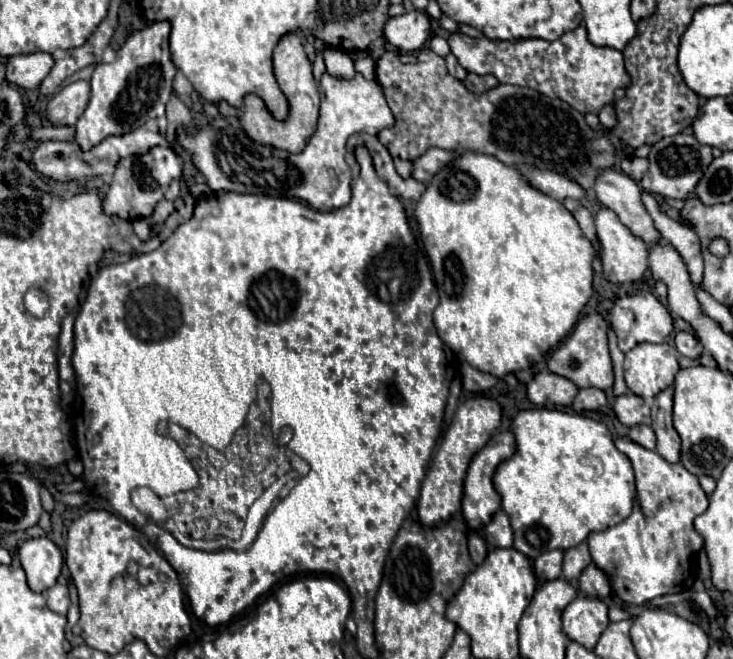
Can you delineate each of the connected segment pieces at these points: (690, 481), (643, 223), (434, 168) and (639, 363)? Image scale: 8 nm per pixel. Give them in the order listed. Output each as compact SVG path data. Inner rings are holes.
M615 438L615 446L633 464L637 498L627 520L587 536L593 562L609 576L615 594L625 604L643 604L663 594L683 592L689 588L689 584L681 582L689 574L691 550L703 546L701 536L693 528L693 520L705 512L709 504L707 494L701 490L697 476L681 464L669 464L657 452L641 448L629 438ZM689 536L693 536L693 542Z
M613 168L603 170L597 176L593 190L597 194L597 200L603 206L611 208L619 220L633 230L635 236L641 236L645 240L647 246L653 236L661 236L641 204L641 188L633 178Z
M429 148L419 160L413 162L413 178L421 182L429 182L441 168L453 162L455 156L441 148Z
M637 344L625 354L625 382L629 390L641 396L647 404L653 404L655 396L673 384L679 370L677 350L663 344Z

